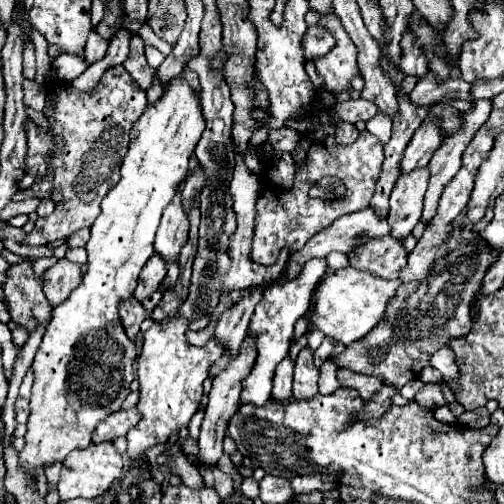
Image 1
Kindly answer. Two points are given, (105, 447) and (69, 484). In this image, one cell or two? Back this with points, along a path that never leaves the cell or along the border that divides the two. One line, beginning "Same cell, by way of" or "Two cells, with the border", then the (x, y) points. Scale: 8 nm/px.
Same cell, by way of (84, 475)

